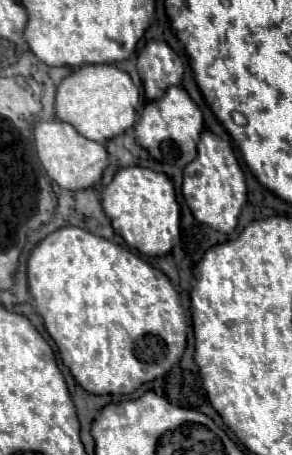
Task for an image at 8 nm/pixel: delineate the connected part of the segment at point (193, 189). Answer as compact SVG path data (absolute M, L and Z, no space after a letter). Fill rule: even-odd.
M204 130L198 142L198 156L184 168L182 194L194 218L218 232L232 232L238 214L246 202L246 180L232 152L232 146L210 130Z

